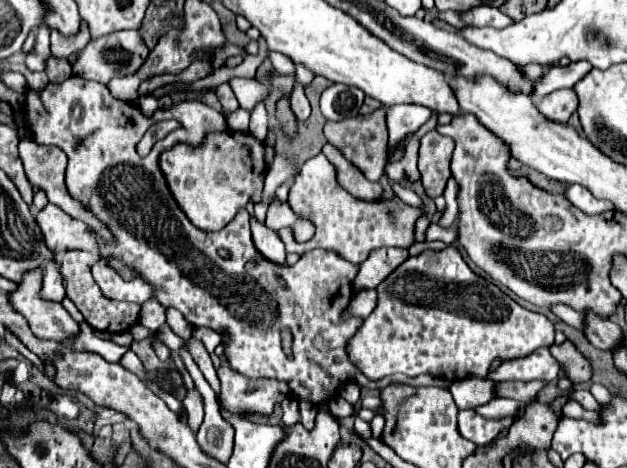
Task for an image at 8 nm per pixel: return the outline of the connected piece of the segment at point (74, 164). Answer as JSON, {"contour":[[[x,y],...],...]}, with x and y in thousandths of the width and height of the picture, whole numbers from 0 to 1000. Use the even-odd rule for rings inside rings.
{"contour":[[[115,165],[96,182],[80,177],[67,199],[45,194],[41,263],[48,267],[51,297],[64,310],[89,310],[108,331],[108,412],[185,506],[185,515],[169,515],[150,498],[159,553],[147,566],[147,588],[166,630],[220,652],[246,635],[258,656],[284,660],[303,694],[335,699],[354,720],[357,763],[376,797],[396,810],[453,814],[466,853],[491,853],[504,870],[523,861],[545,818],[558,814],[603,835],[630,816],[715,831],[719,814],[686,799],[657,810],[635,797],[593,814],[558,780],[549,741],[555,716],[568,707],[568,682],[542,690],[542,665],[558,643],[558,605],[571,566],[539,553],[530,536],[491,536],[466,571],[459,562],[424,558],[405,528],[392,447],[383,447],[351,494],[322,494],[303,476],[278,417],[271,417],[252,344],[278,306],[322,310],[335,284],[344,284],[344,250],[357,246],[325,220],[300,216],[281,220],[271,233],[252,233],[236,254],[204,216],[182,212],[172,186]],[[262,254],[287,259],[290,276],[268,284],[258,301],[246,306],[233,335],[223,335],[217,310],[246,263]],[[348,532],[364,532],[367,549],[351,549]],[[175,553],[198,558],[211,579],[211,596],[195,596],[172,562]],[[399,553],[408,553],[411,566],[392,579],[389,566]],[[440,588],[456,600],[459,618],[440,605]],[[453,699],[459,699],[469,720],[466,763],[450,746],[447,707]]]}

